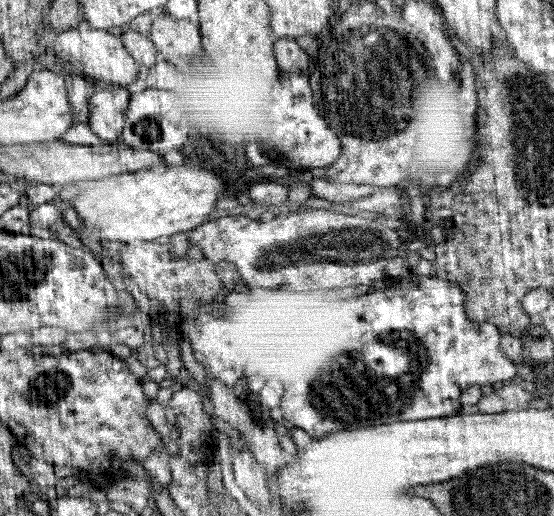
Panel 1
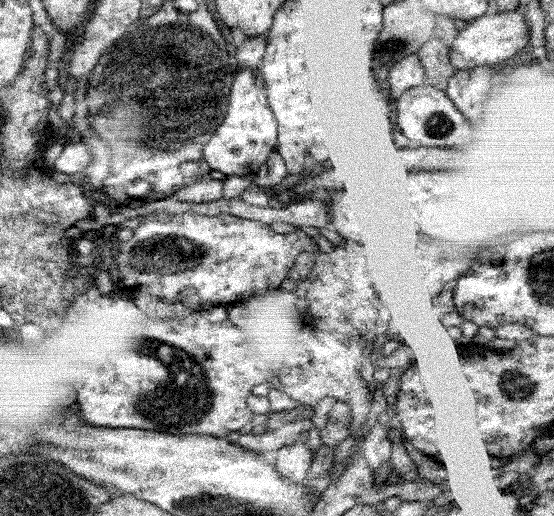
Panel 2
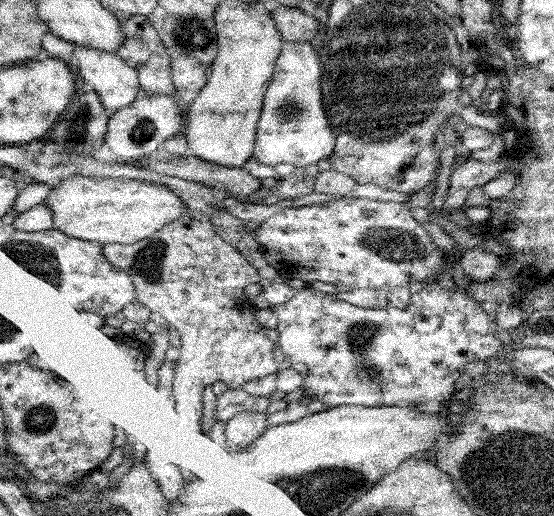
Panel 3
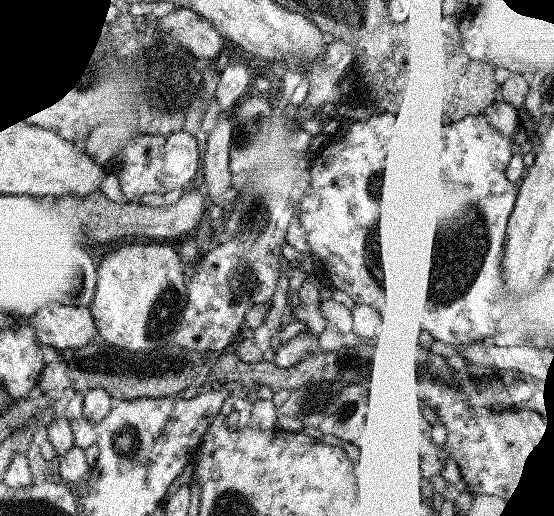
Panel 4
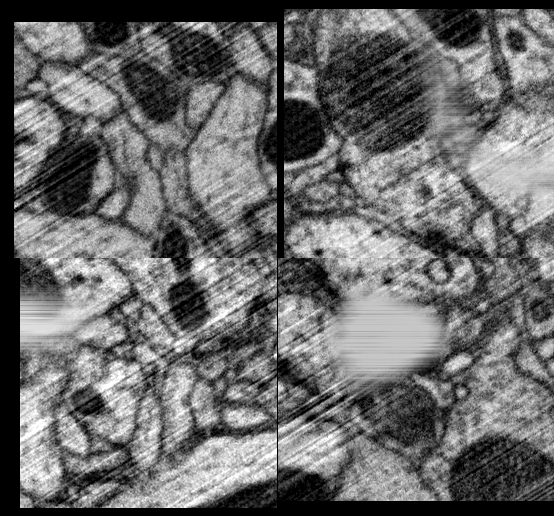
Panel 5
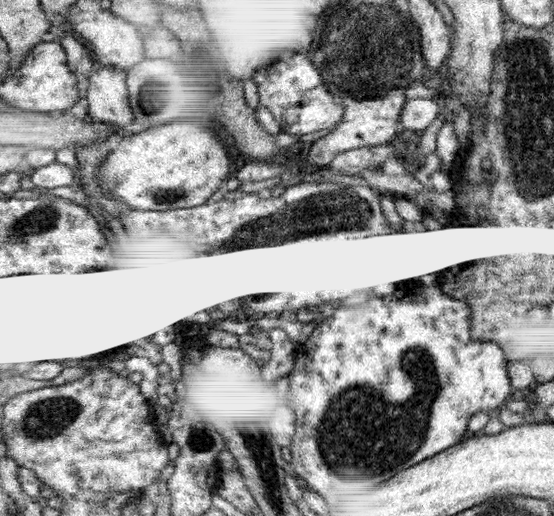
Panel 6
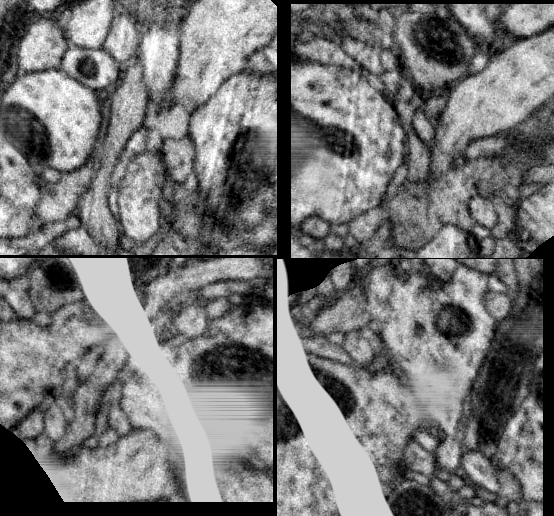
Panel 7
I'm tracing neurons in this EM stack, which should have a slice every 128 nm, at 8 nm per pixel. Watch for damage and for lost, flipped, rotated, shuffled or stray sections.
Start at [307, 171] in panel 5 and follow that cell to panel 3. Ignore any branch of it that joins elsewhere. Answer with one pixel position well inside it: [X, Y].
[303, 182]

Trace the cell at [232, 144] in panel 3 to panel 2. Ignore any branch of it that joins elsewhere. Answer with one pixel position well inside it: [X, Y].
[303, 133]

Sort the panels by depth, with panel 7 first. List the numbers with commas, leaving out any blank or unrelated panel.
7, 4, 6, 1, 2, 3, 5

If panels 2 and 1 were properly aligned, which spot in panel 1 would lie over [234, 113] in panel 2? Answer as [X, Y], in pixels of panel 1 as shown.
[305, 109]

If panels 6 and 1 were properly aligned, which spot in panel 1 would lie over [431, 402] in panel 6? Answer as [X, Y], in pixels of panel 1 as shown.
[427, 372]

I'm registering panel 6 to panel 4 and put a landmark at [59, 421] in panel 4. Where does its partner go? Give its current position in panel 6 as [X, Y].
[27, 147]

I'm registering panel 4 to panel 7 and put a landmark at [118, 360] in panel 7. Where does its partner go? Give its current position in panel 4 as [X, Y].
[449, 349]

